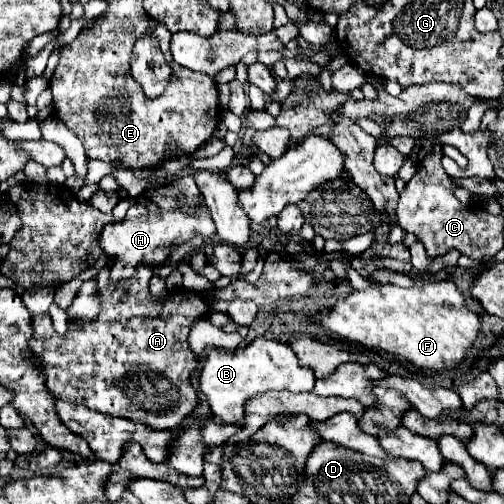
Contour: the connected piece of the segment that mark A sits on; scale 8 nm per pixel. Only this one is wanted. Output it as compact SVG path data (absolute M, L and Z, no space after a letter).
M145 263L137 265L135 273L129 279L111 281L101 273L101 311L99 315L81 325L69 325L67 333L59 335L53 329L49 315L35 315L33 329L35 337L31 341L33 353L39 355L47 387L55 399L69 403L85 405L93 411L107 413L113 417L125 417L135 423L153 425L155 429L173 429L177 427L199 403L197 389L191 385L191 375L197 369L199 359L189 349L189 327L199 319L205 319L211 313L211 307L203 301L201 293L187 289L169 293L165 297L153 297L149 293L149 269Z

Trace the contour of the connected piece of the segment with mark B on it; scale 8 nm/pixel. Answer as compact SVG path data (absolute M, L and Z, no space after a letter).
M257 337L245 349L237 349L235 353L211 349L199 375L199 385L209 401L215 419L223 423L241 425L245 419L245 403L253 395L265 391L293 391L293 393L313 391L315 375L309 367L299 365L299 359L289 345Z

